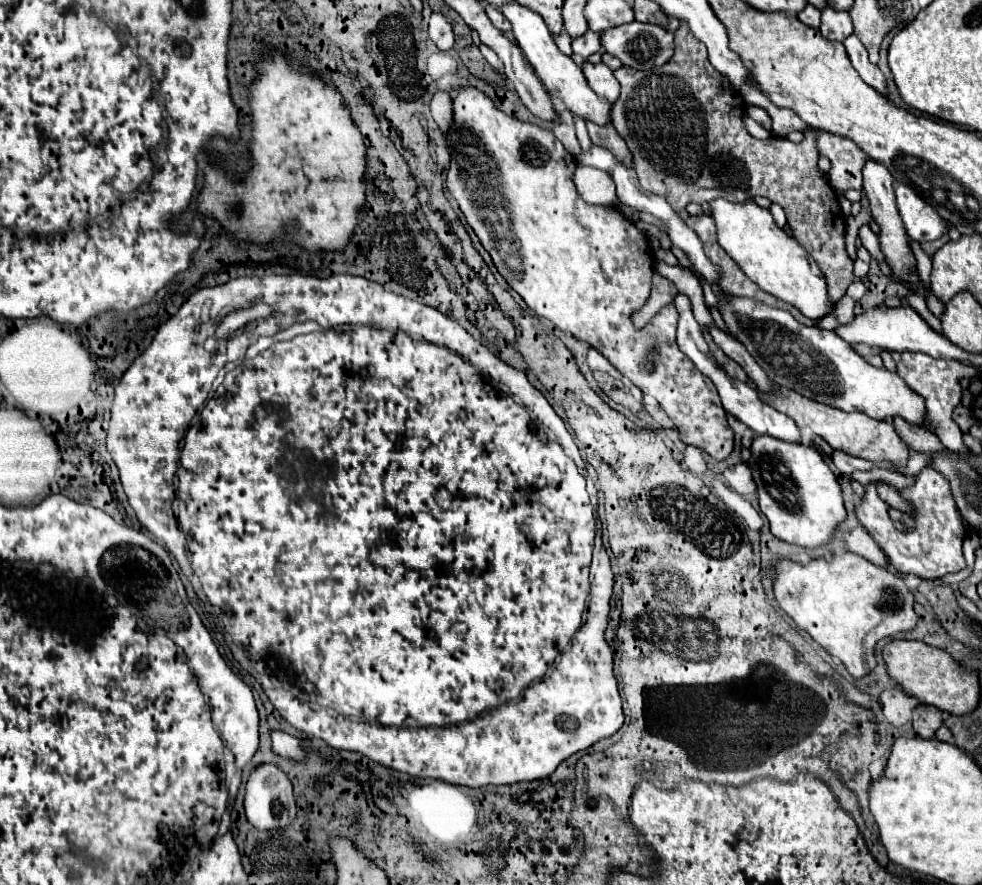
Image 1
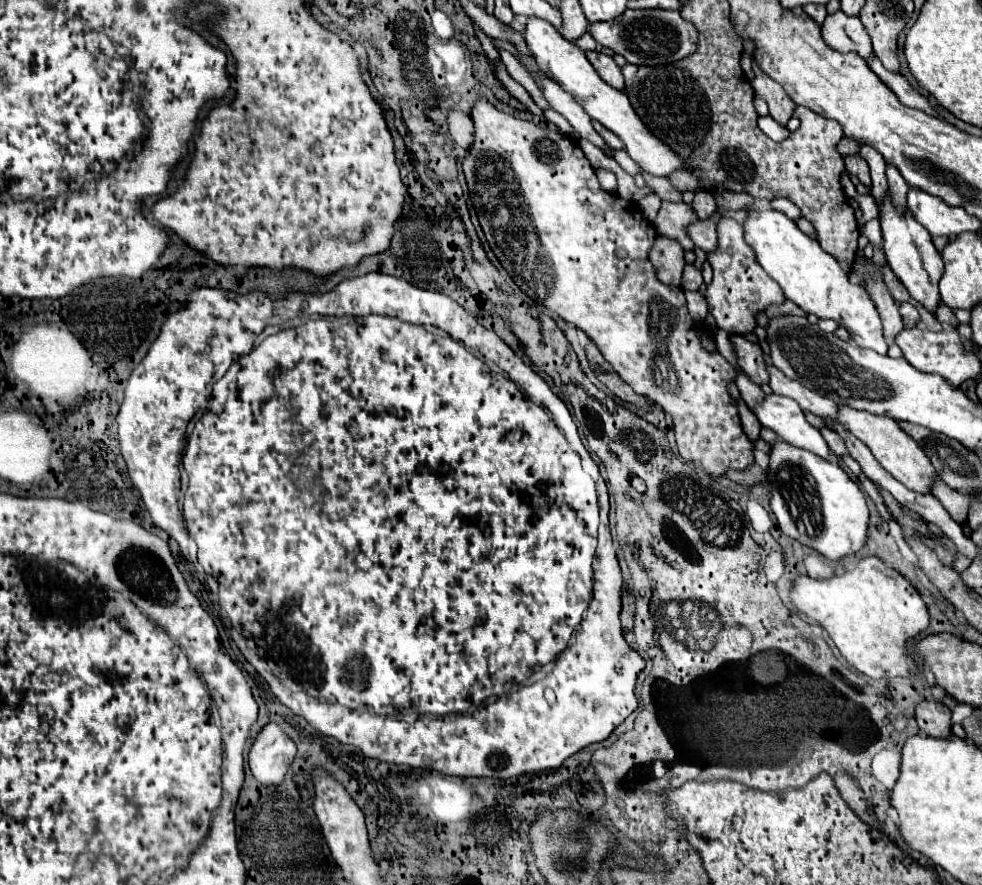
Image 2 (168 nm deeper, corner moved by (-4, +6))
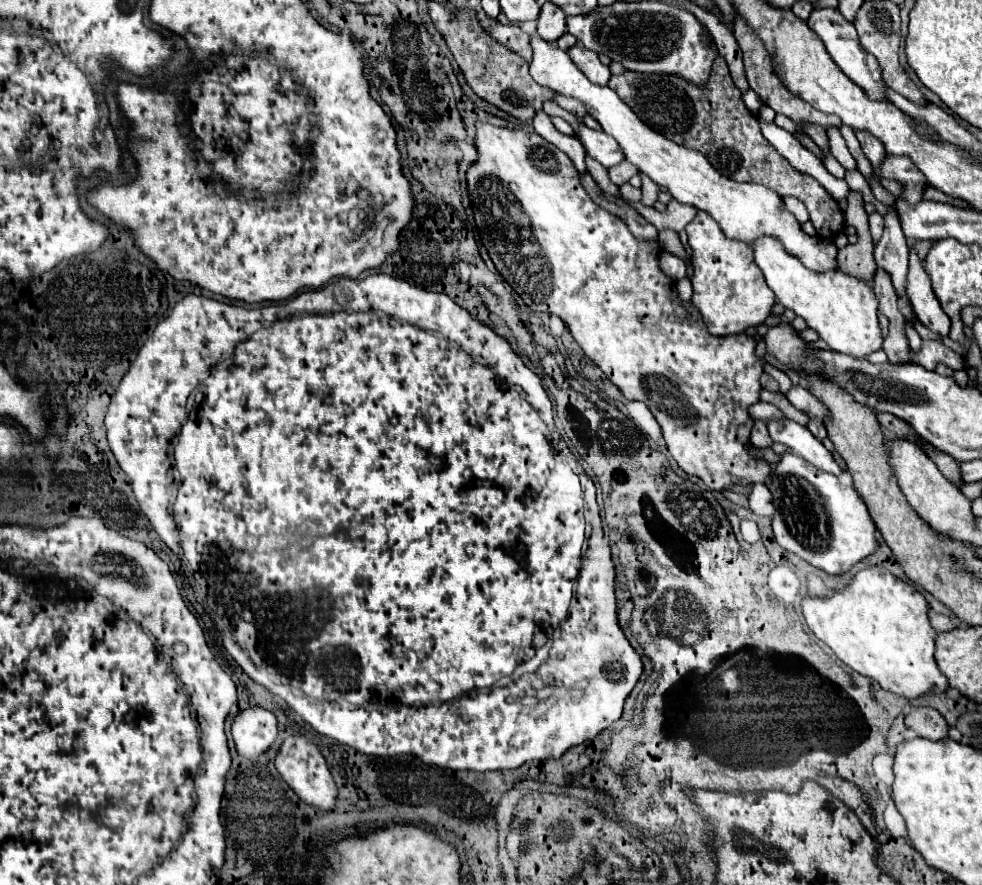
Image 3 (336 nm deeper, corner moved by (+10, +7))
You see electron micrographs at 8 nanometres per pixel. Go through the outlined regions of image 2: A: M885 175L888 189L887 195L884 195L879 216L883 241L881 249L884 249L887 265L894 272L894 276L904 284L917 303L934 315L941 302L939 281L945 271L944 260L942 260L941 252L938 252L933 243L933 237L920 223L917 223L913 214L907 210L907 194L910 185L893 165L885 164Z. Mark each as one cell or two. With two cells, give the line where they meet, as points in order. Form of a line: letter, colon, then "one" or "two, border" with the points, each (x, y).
A: two, border (887, 194), (892, 205), (900, 213), (906, 210)

